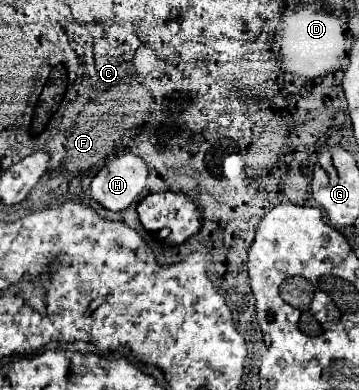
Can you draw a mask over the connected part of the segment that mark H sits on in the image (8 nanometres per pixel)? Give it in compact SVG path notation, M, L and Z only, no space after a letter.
M134 153L110 155L90 183L90 197L108 211L124 211L138 195L142 195L146 181L148 167L144 159Z

